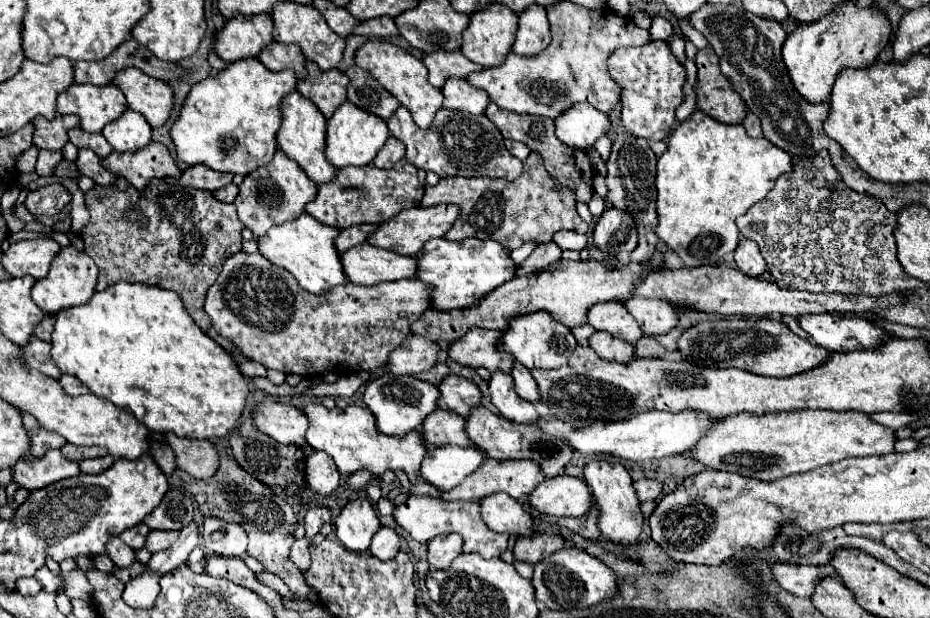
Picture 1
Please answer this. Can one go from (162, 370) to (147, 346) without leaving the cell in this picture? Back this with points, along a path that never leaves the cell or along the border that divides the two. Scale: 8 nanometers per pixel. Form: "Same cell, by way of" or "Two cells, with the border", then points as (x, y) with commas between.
Same cell, by way of (162, 369), (151, 357)

